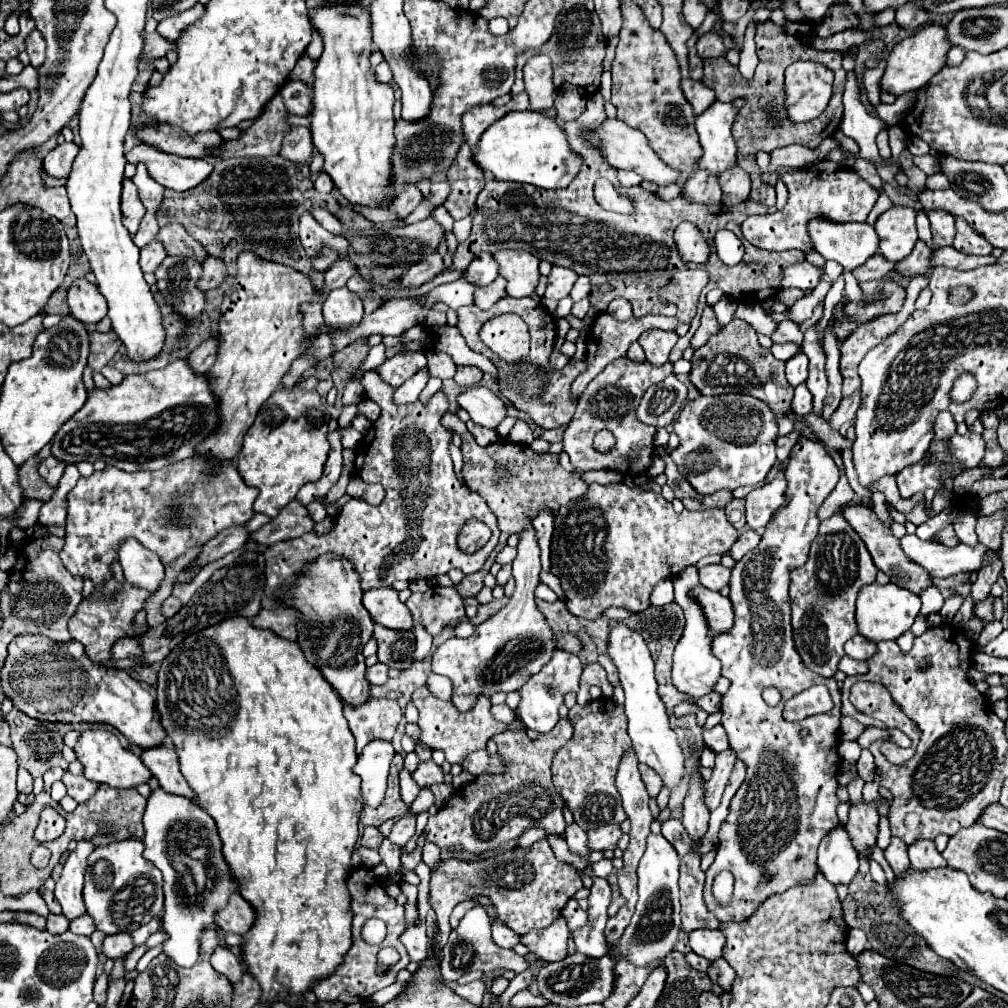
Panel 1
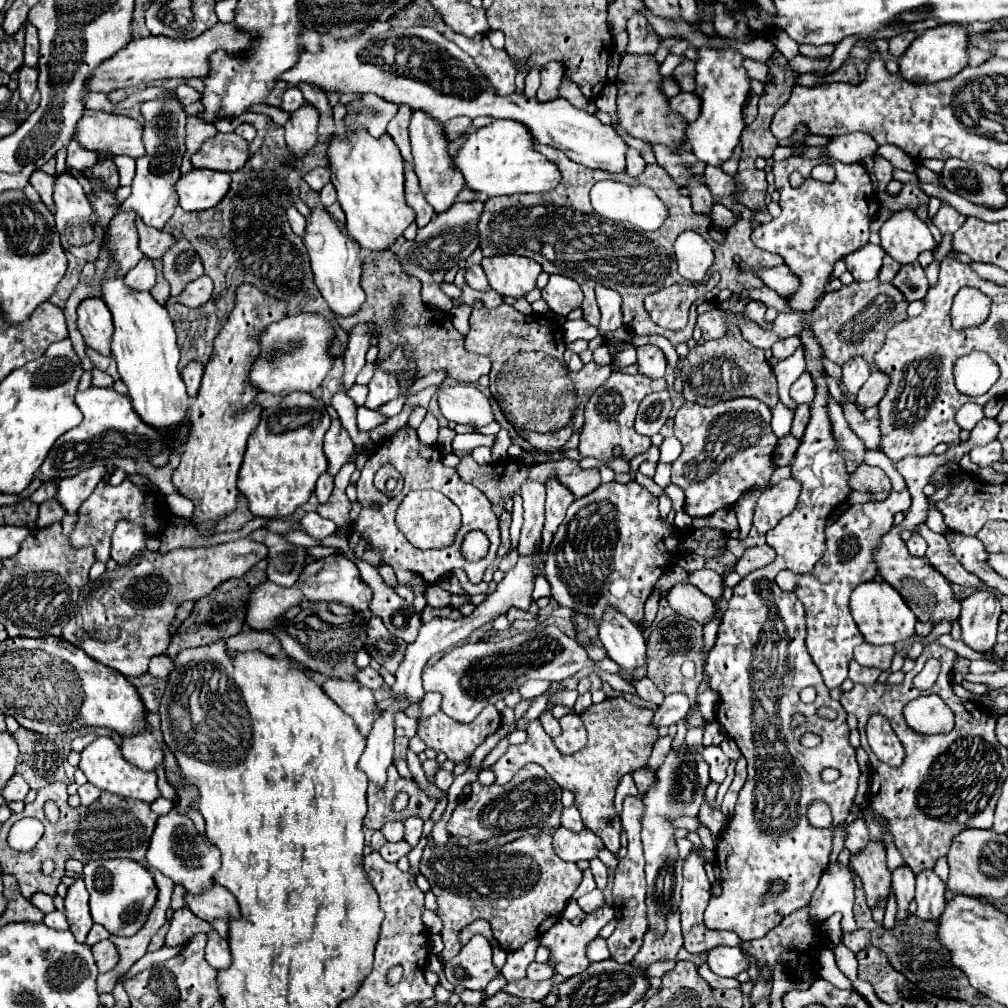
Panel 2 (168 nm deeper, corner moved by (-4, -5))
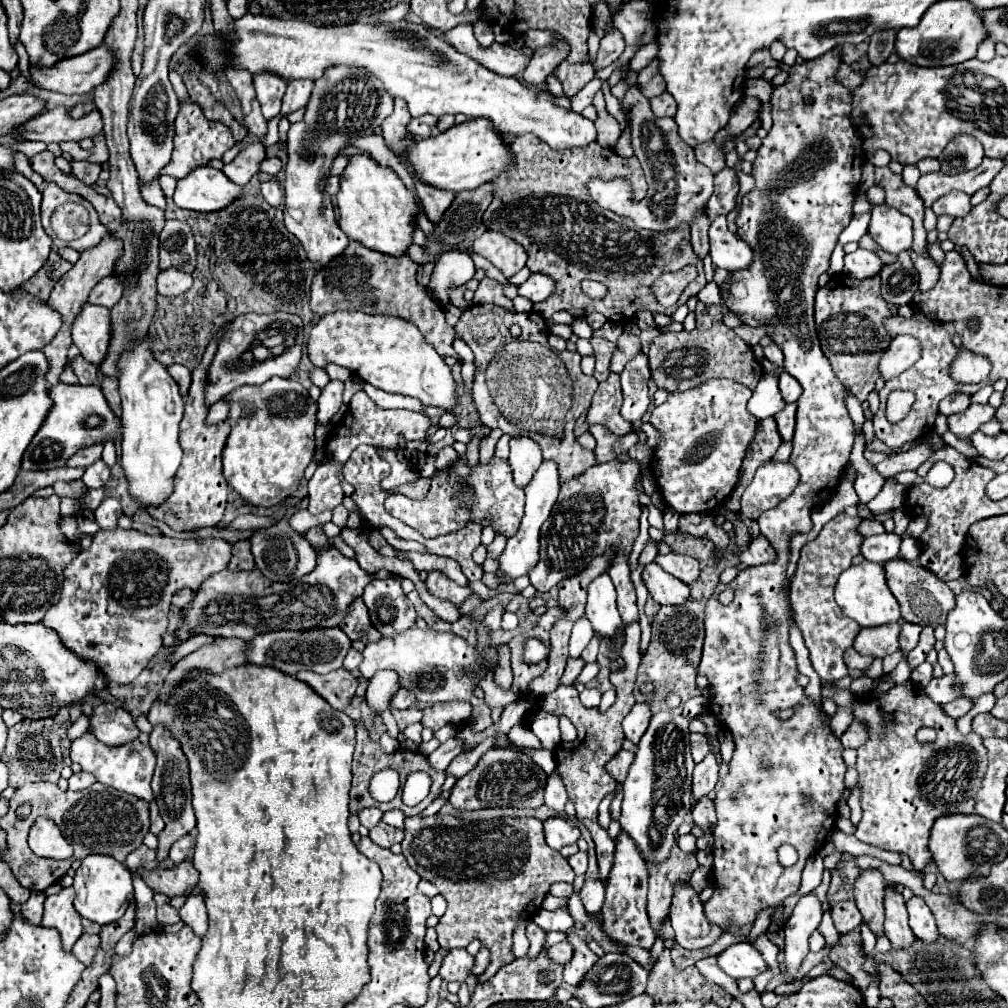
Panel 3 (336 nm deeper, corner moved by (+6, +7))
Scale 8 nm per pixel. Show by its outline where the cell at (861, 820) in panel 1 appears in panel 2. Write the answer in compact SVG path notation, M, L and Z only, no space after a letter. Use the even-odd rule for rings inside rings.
M870 841L860 855L852 855L850 863L856 869L856 875L862 879L866 891L866 903L870 909L874 909L880 899L890 897L892 871L886 865L886 853L880 843Z

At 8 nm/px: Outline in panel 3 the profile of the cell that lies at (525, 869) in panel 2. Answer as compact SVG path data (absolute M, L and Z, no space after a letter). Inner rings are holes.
M452 815L406 817L404 831L406 837L402 841L402 853L408 859L410 867L422 879L428 879L448 901L448 909L436 925L440 947L466 947L472 939L480 939L482 945L490 949L492 961L478 977L480 983L488 981L502 965L514 961L510 953L512 933L518 923L532 919L540 911L552 883L574 881L574 871L568 859L546 845L542 821L536 817L502 817L490 821L464 821Z

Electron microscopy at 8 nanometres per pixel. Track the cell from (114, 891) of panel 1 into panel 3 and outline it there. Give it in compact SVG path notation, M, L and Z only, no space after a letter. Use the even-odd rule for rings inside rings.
M94 853L94 855L84 857L82 865L78 867L74 875L74 889L76 889L76 899L74 899L76 911L86 919L96 921L98 925L108 925L108 923L118 921L126 913L130 899L134 899L132 873L128 871L124 863L108 855Z

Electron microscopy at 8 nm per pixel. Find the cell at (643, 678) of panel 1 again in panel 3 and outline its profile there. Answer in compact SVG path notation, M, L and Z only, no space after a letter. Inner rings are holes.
M602 573L590 583L586 617L600 637L614 639L622 631L622 617L616 609L616 591L608 573Z

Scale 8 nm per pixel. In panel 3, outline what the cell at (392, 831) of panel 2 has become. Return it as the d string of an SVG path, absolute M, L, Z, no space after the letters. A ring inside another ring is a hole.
M370 807L370 809L364 809L364 811L358 815L358 819L360 819L360 823L362 823L366 829L372 829L374 825L380 823L382 811L376 809L376 807Z

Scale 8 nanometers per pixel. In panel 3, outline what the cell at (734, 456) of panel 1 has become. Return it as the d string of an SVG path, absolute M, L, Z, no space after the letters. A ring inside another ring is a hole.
M710 379L696 389L684 393L670 393L668 399L652 411L650 423L664 433L664 439L654 449L650 467L668 507L684 515L684 513L716 511L724 505L734 485L738 483L742 459L756 435L758 419L750 415L746 409L750 397L752 391L742 383L734 383L730 379Z

